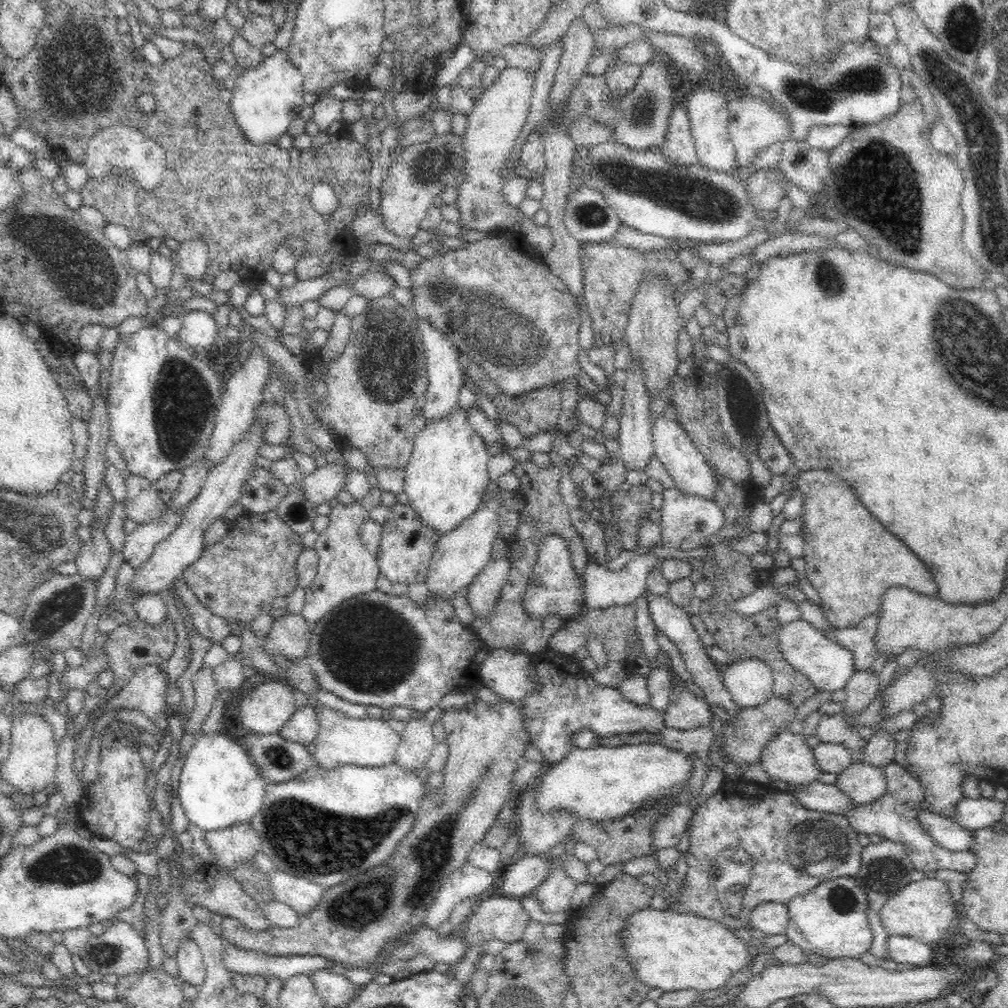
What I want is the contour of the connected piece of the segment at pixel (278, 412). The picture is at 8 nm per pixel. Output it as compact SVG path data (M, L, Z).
M260 403L254 408L254 421L260 427L263 443L278 445L290 436L290 417L284 405Z

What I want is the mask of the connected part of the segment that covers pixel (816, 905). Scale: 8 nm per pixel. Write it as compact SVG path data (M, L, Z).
M838 877L787 902L789 923L786 936L805 954L814 953L824 959L859 959L871 949L873 932L867 917L868 901L852 877Z

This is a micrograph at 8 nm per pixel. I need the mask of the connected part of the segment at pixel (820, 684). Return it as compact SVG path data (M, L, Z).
M806 620L785 624L779 630L779 647L782 648L784 659L810 680L819 692L844 690L850 678L857 672L852 652L817 631Z

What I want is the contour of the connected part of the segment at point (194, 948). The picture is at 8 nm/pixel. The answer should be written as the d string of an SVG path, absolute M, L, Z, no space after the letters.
M191 935L182 939L174 957L177 962L179 977L184 982L199 987L204 980L206 971L204 971L204 961L202 961L199 946Z

